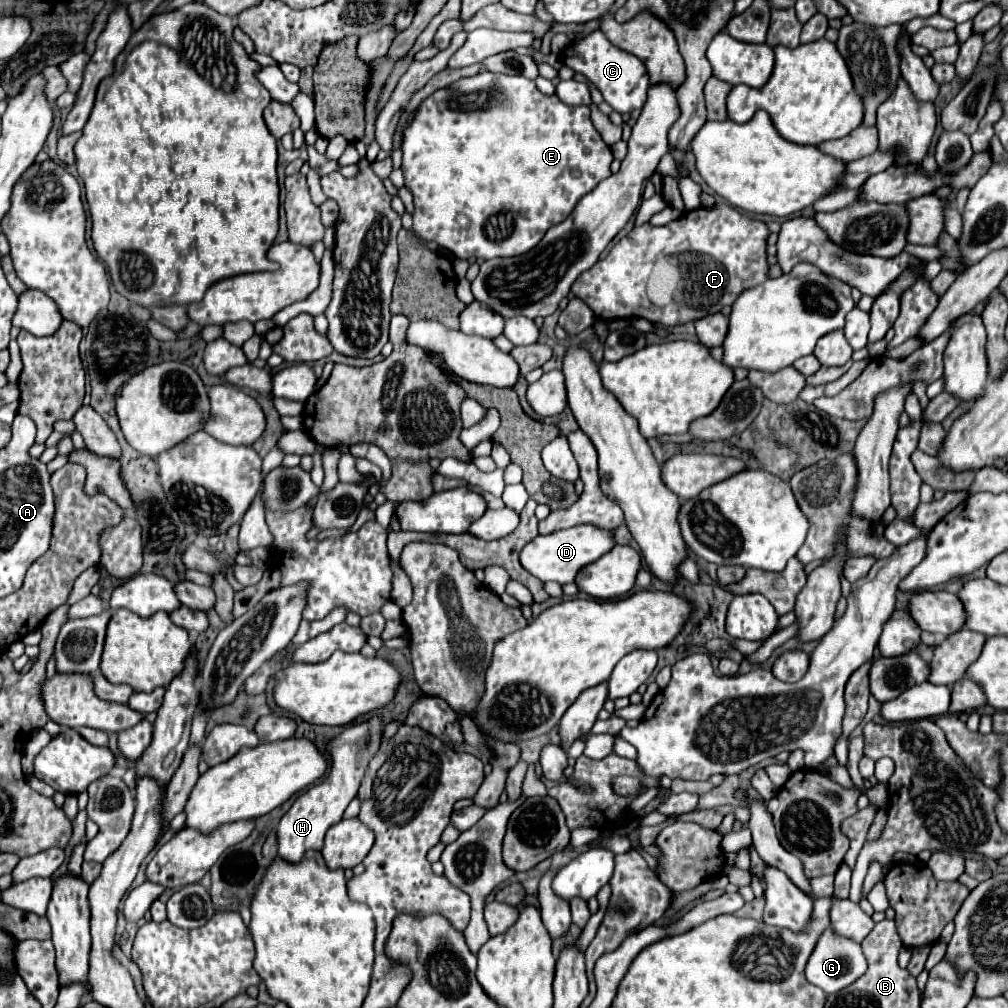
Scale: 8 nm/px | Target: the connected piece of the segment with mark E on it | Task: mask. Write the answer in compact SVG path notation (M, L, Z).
M479 71L473 77L465 77L459 79L457 83L445 87L445 89L437 89L433 95L429 95L427 99L421 101L421 105L415 111L413 121L409 123L409 127L403 133L403 177L405 177L405 187L411 191L413 195L413 203L415 203L415 211L413 211L413 229L415 233L425 239L425 241L435 241L439 243L439 247L451 251L455 257L459 259L493 259L493 257L515 257L515 255L523 255L529 249L533 249L545 235L545 231L551 225L561 223L577 205L577 201L593 191L593 187L607 179L611 175L611 161L613 161L613 153L609 149L609 145L601 139L601 135L595 131L591 119L589 119L589 107L585 105L565 105L557 95L549 95L547 99L543 97L545 93L541 93L535 87L535 81L531 79L523 79L521 75L503 75L503 73L489 73L489 71Z

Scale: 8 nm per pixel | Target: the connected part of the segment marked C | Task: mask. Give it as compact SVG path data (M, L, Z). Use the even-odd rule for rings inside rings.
M593 31L583 39L571 41L559 55L559 59L571 67L573 71L585 75L605 97L605 101L619 113L631 113L635 109L641 109L647 99L647 87L649 87L649 75L647 69L635 55L627 51L619 51L605 35L603 31Z

